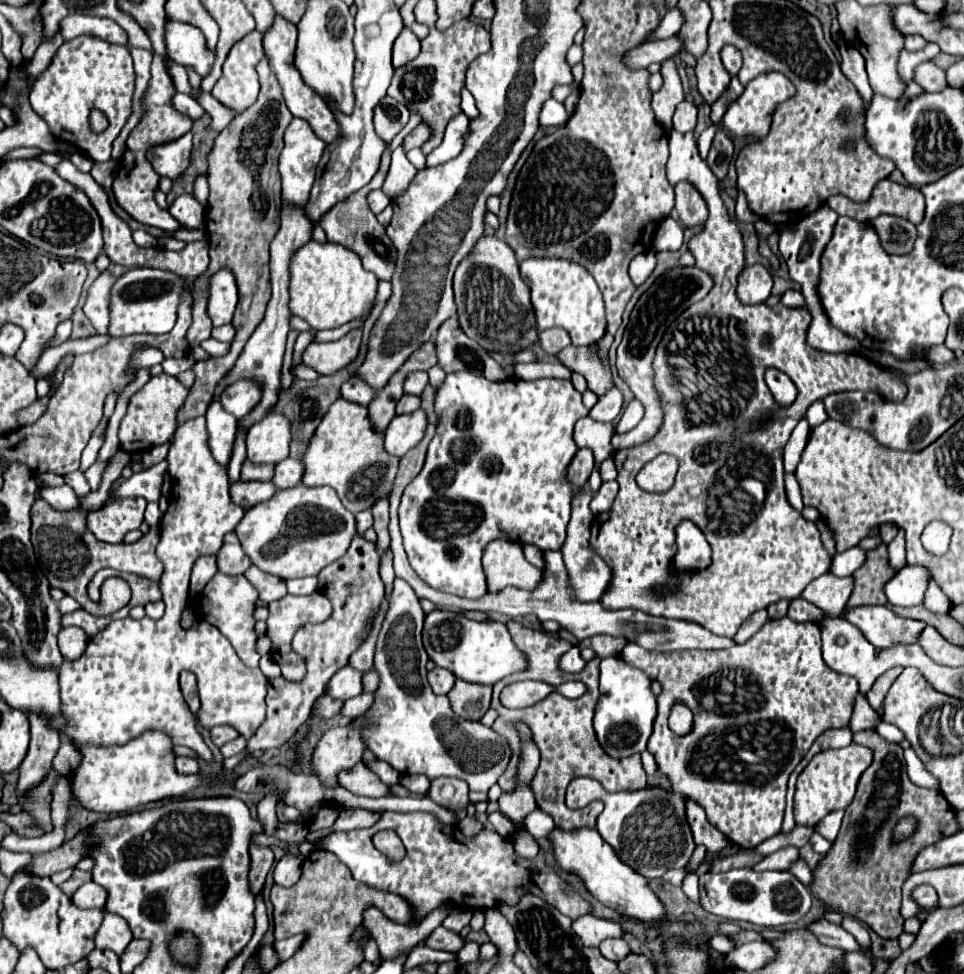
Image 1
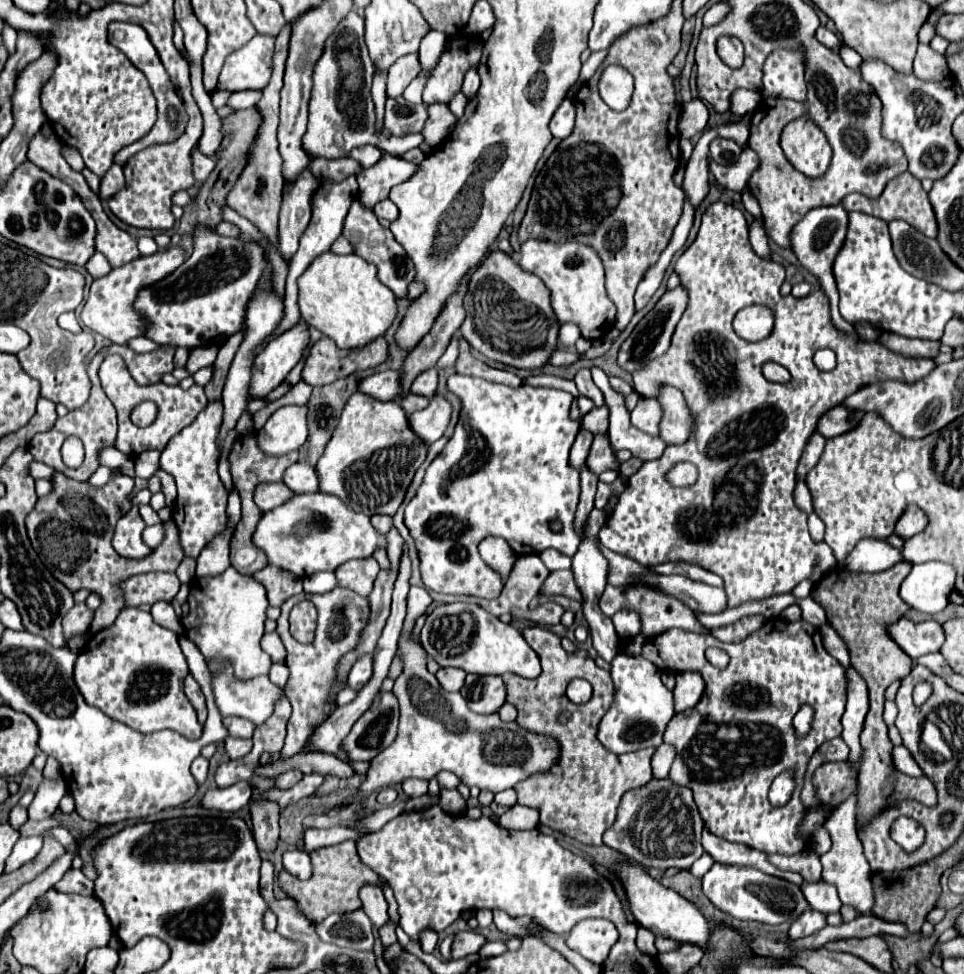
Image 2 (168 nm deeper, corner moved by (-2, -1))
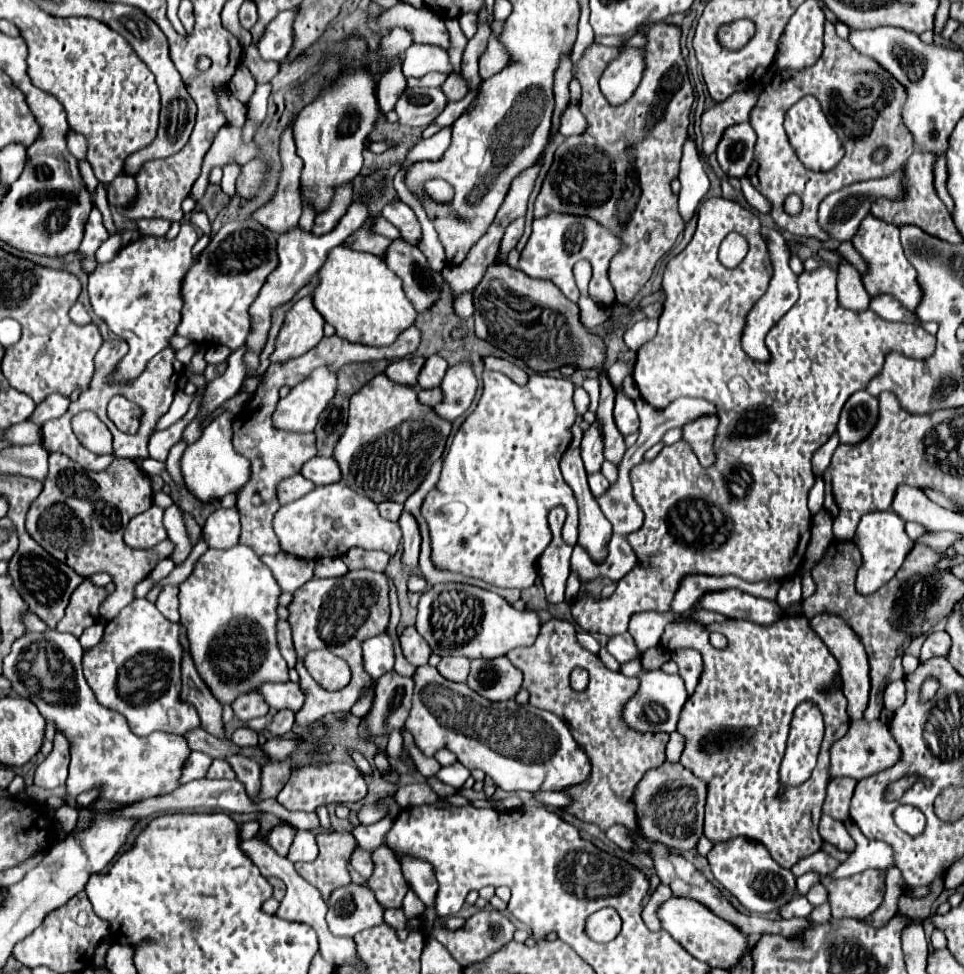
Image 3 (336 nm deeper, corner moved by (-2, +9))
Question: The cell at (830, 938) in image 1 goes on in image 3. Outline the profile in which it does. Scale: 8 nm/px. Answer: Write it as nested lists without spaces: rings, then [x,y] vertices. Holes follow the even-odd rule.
[[[795,895],[787,905],[783,905],[783,909],[779,909],[779,915],[783,919],[791,919],[791,917],[809,917],[809,913],[813,911],[813,905],[807,901],[807,897]]]

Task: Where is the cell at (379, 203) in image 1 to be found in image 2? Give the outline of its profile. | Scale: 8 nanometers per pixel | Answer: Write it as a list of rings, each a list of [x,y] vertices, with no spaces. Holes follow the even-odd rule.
[[[389,199],[379,201],[379,203],[373,207],[373,211],[375,211],[375,215],[377,215],[377,217],[385,217],[385,219],[389,219],[389,221],[395,221],[395,219],[397,219],[397,215],[399,215],[397,207],[395,207]]]

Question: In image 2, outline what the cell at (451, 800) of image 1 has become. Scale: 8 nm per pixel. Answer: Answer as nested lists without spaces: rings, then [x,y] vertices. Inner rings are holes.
[[[441,771],[437,775],[437,781],[439,781],[439,787],[443,787],[443,789],[457,789],[461,783],[461,779],[457,779],[457,775],[447,773],[447,771]]]

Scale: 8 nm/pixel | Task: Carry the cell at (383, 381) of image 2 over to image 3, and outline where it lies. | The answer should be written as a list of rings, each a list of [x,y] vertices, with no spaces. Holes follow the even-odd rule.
[[[405,357],[405,359],[397,359],[393,361],[385,373],[393,379],[393,381],[399,381],[403,385],[411,385],[415,389],[417,387],[417,377],[419,377],[419,371],[425,363],[425,357]]]

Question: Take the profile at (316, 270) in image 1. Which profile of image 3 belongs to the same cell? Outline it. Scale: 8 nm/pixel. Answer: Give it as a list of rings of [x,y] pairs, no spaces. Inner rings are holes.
[[[343,245],[331,249],[325,265],[319,269],[319,281],[321,283],[313,291],[317,311],[335,327],[339,337],[351,343],[375,347],[391,345],[399,333],[409,329],[417,319],[417,311],[405,297],[401,279],[381,257],[371,253],[353,251]]]

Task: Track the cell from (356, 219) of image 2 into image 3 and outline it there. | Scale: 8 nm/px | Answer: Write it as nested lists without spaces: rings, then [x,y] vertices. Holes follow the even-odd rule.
[[[395,239],[393,245],[387,249],[385,263],[395,275],[403,279],[405,295],[419,313],[429,311],[441,297],[441,289],[445,285],[443,275],[441,271],[437,271],[433,279],[427,257],[419,249],[411,249],[411,245],[403,245],[403,241]]]

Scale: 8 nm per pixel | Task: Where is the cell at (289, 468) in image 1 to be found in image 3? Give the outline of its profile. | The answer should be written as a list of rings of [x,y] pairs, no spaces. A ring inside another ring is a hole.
[[[313,457],[311,461],[307,461],[307,465],[303,465],[301,475],[315,485],[331,485],[341,481],[339,463],[333,457]]]

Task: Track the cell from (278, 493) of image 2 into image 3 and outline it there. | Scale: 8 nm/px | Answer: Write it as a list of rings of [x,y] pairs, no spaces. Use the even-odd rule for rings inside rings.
[[[295,475],[295,477],[289,477],[287,481],[283,481],[283,485],[279,485],[277,497],[279,497],[281,505],[289,505],[289,503],[297,501],[299,497],[311,493],[313,489],[315,489],[315,483],[311,483],[303,475]]]

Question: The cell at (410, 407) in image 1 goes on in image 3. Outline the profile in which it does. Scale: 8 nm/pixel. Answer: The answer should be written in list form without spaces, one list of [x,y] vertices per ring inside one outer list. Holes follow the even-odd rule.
[[[435,387],[435,389],[429,389],[429,391],[419,391],[419,401],[423,403],[423,405],[429,405],[429,407],[435,407],[437,403],[441,403],[443,401],[443,391],[439,389],[439,387]]]

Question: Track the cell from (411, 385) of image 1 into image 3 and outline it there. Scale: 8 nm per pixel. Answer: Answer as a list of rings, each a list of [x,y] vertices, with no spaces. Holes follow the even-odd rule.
[[[431,355],[427,359],[427,365],[423,367],[423,373],[419,375],[419,387],[421,389],[433,389],[433,387],[439,387],[445,373],[447,373],[447,361],[439,355]]]

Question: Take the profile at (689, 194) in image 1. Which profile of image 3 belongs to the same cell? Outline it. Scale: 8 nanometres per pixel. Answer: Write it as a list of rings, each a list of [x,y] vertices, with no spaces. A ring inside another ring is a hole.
[[[739,91],[733,93],[723,103],[715,103],[711,109],[707,109],[701,117],[701,133],[703,133],[703,153],[711,155],[715,153],[717,143],[721,141],[721,135],[727,127],[749,121],[749,111],[755,107],[757,95],[755,91]]]

